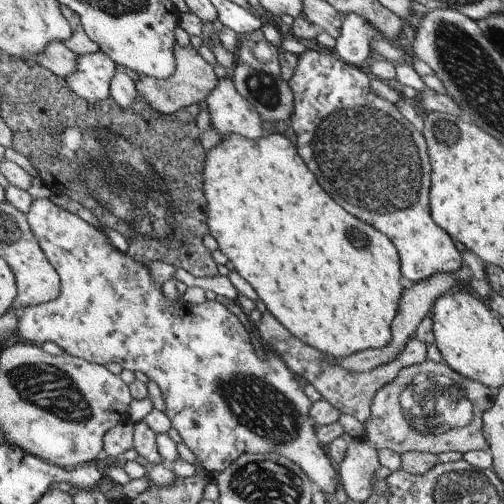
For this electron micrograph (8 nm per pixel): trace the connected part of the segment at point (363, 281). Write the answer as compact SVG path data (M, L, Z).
M278 132L265 133L258 141L250 141L241 134L232 133L222 138L221 143L208 151L202 176L204 176L202 192L206 196L206 214L208 214L206 224L208 224L209 234L216 239L222 254L226 254L226 258L232 262L238 274L254 288L258 298L264 302L267 310L282 323L282 326L288 328L304 344L313 346L332 358L349 357L366 349L380 349L390 342L391 324L396 316L403 291L402 284L400 284L401 260L397 248L384 233L346 212L342 206L332 200L332 197L318 184L304 159L298 154L297 145Z

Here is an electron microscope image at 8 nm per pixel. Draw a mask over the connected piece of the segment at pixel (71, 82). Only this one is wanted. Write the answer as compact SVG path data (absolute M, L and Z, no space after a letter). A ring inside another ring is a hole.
M102 49L77 56L75 71L64 78L68 86L84 100L98 102L111 96L110 81L117 64Z

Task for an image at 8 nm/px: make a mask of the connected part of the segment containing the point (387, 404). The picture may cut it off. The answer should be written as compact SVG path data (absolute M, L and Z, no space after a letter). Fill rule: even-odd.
M430 360L420 365L405 367L388 385L378 390L371 405L370 419L364 423L365 442L374 449L386 449L402 456L409 451L431 453L468 453L469 451L489 451L483 436L483 414L493 406L498 390L457 374L447 363L436 364Z

